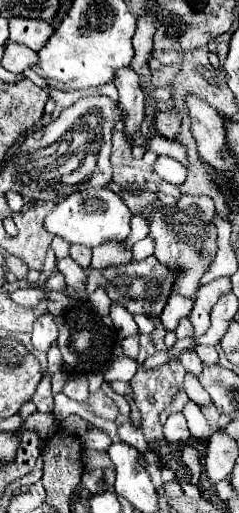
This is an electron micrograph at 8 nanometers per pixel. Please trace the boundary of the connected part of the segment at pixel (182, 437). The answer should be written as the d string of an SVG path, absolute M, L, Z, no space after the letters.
M171 413L163 425L163 433L167 441L175 441L175 443L187 443L191 439L189 429L187 429L187 421L181 413Z

